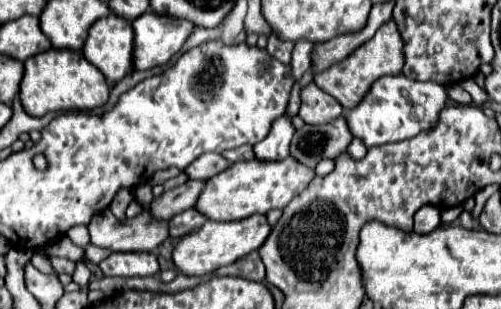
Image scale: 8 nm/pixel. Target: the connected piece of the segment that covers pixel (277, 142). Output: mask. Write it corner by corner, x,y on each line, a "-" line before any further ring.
280,116
274,124
272,130
268,134
268,138
264,138
262,142
258,142
254,146
254,154
256,160
260,162
276,162
276,160
284,160
288,158
288,146
294,134
294,126
290,122
288,116

